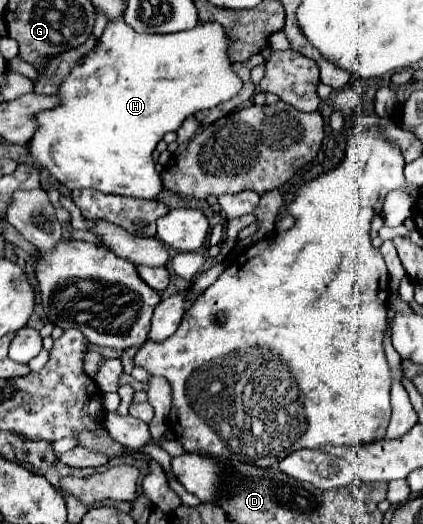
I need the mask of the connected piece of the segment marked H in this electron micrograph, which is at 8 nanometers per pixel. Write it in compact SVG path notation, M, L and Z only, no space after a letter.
M124 16L110 20L90 54L82 56L60 82L56 94L60 106L36 114L38 126L28 142L32 162L68 190L94 188L106 194L156 198L162 180L154 170L152 152L162 136L178 130L188 116L230 100L242 88L230 68L226 48L228 36L216 22L176 34L140 34L124 22Z

